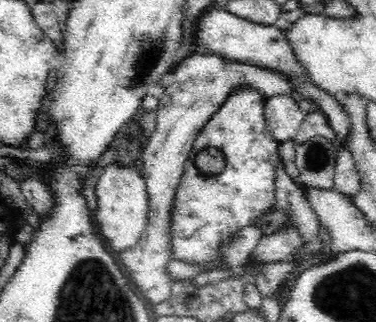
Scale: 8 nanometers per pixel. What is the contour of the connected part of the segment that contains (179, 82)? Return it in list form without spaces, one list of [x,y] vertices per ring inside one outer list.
[[[195,54],[178,62],[174,69],[173,84],[166,88],[156,110],[156,127],[146,140],[140,161],[140,172],[147,183],[147,226],[133,248],[119,253],[125,272],[131,276],[139,294],[153,305],[171,298],[174,280],[167,264],[171,260],[171,210],[175,193],[184,174],[185,164],[199,132],[213,114],[227,102],[227,97],[239,88],[259,90],[265,98],[290,95],[295,91],[287,77],[277,71],[225,59],[217,54]]]

